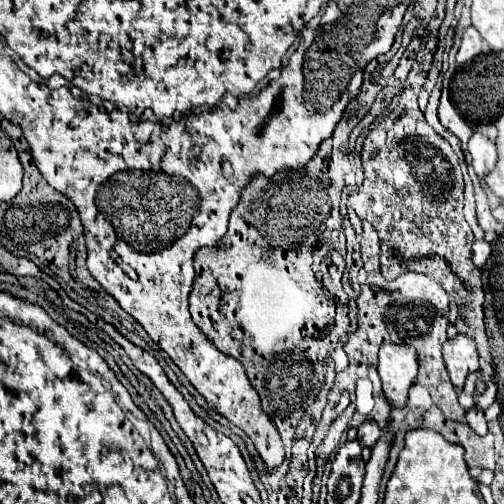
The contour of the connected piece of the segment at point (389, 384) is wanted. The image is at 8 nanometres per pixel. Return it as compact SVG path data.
M383 345L379 349L377 373L383 383L383 393L389 405L403 409L407 403L407 391L417 377L415 349L401 345Z

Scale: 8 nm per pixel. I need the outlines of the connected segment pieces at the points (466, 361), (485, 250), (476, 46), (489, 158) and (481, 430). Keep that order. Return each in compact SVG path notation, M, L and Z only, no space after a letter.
M457 335L453 339L447 339L443 345L443 361L453 387L461 391L465 377L479 369L479 355L475 341L471 341L467 335Z
M475 241L473 247L471 247L471 257L473 257L473 263L477 267L483 267L485 265L489 253L491 253L491 247L489 247L487 241Z
M467 27L463 31L461 47L457 51L457 65L463 65L463 63L471 61L473 57L481 55L481 51L483 51L483 39L479 37L479 33L473 27Z
M475 131L467 143L467 149L473 157L473 167L479 177L491 173L497 165L497 147L491 139L487 139L481 131Z
M469 409L467 411L467 415L465 415L465 419L467 419L467 425L477 433L477 435L487 435L487 421L485 421L485 413L481 411L481 409Z

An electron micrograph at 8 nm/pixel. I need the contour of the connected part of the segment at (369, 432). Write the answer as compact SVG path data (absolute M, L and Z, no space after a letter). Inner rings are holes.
M365 421L363 425L357 427L357 441L361 447L373 449L375 443L379 441L379 437L381 437L381 429L375 421Z

